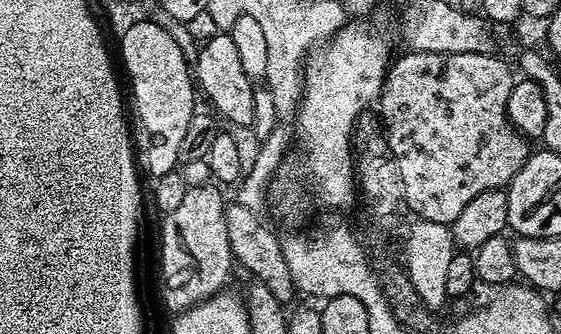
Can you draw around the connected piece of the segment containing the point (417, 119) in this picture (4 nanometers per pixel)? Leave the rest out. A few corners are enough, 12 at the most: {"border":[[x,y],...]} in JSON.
{"border":[[408,51],[378,114],[417,220],[530,154],[496,53]]}

